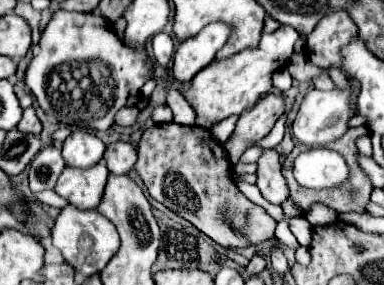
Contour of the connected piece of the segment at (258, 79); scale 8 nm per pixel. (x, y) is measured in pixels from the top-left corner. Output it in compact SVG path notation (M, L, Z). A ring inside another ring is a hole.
M281 25L277 31L263 35L257 49L241 51L225 61L213 61L205 69L201 69L191 79L191 87L183 93L197 113L195 125L209 129L213 123L221 119L249 111L263 95L269 93L269 89L273 87L271 83L273 71L281 69L289 61L289 55L293 55L293 47L297 39L299 39L299 33L293 27Z

